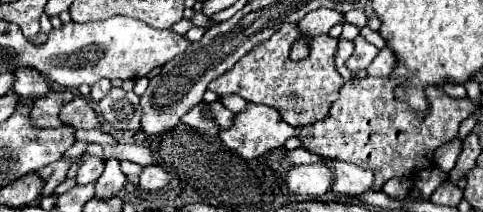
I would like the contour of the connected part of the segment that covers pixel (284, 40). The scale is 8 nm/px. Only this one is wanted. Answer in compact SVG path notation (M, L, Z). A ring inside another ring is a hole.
M282 23L280 29L268 41L256 45L256 49L246 53L232 69L228 69L228 73L214 79L208 89L214 91L218 97L240 95L250 103L274 107L280 117L292 127L304 127L322 121L324 117L328 117L330 105L336 101L344 85L344 79L334 67L338 39L330 37L328 33L316 35L312 41L308 39L308 57L292 61L290 49L300 37L302 35L296 23Z

